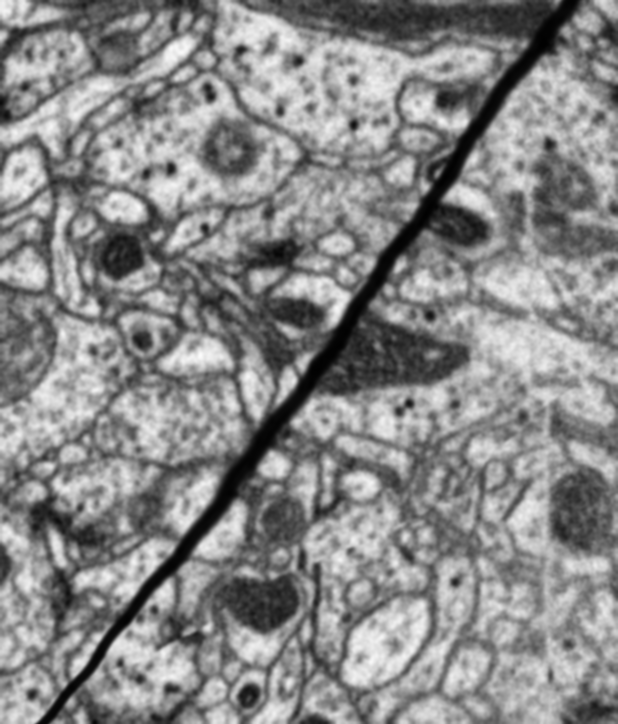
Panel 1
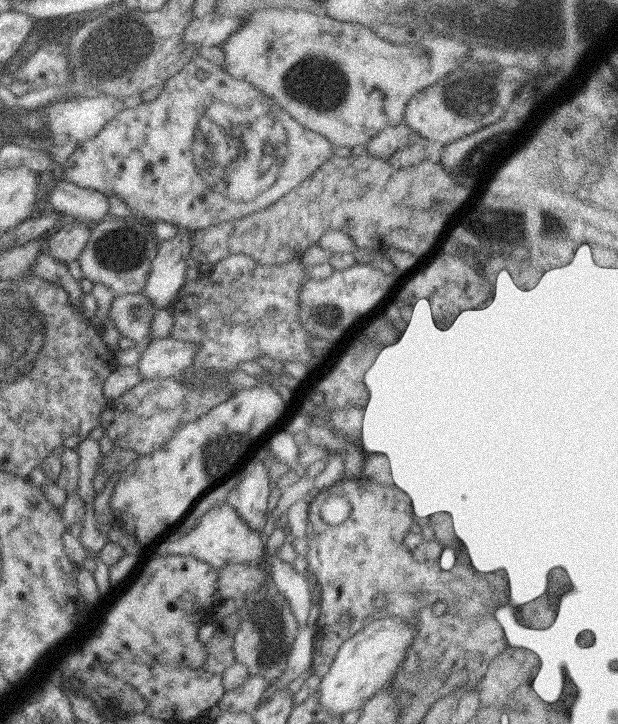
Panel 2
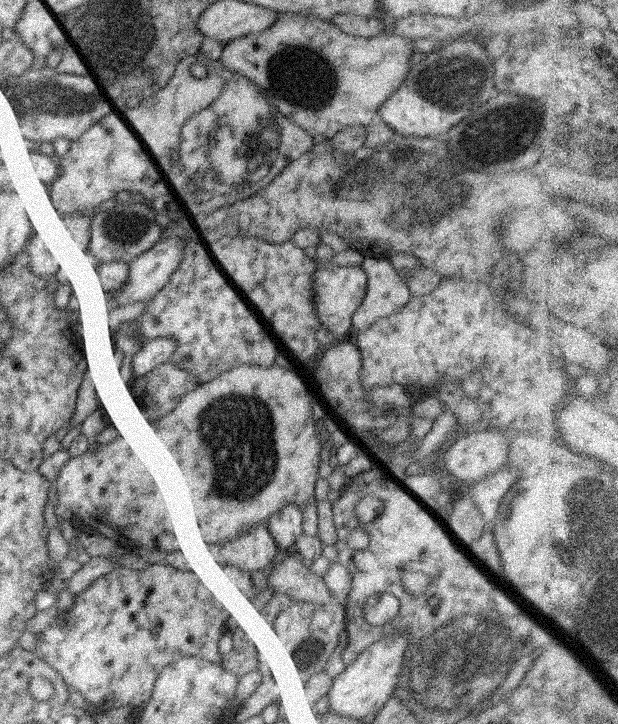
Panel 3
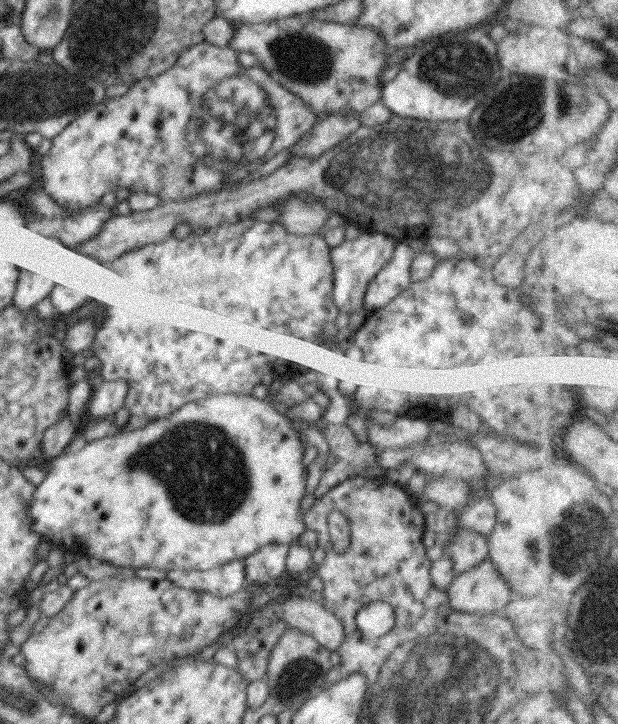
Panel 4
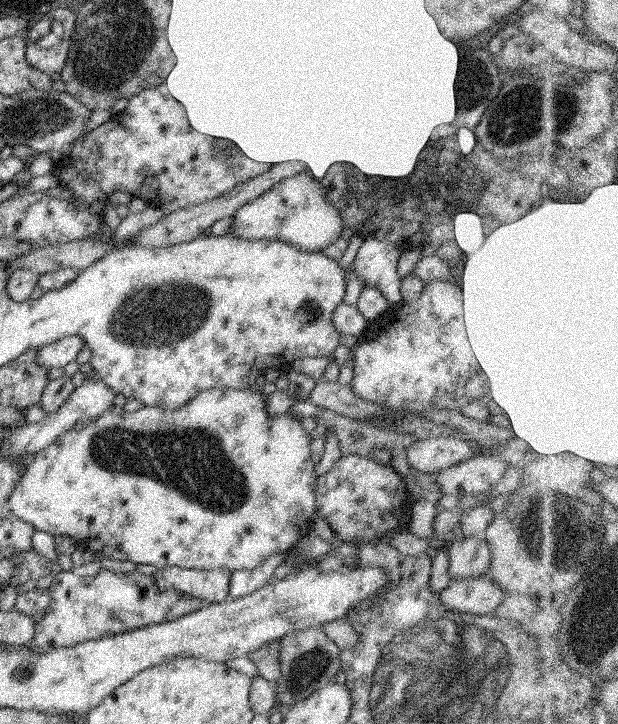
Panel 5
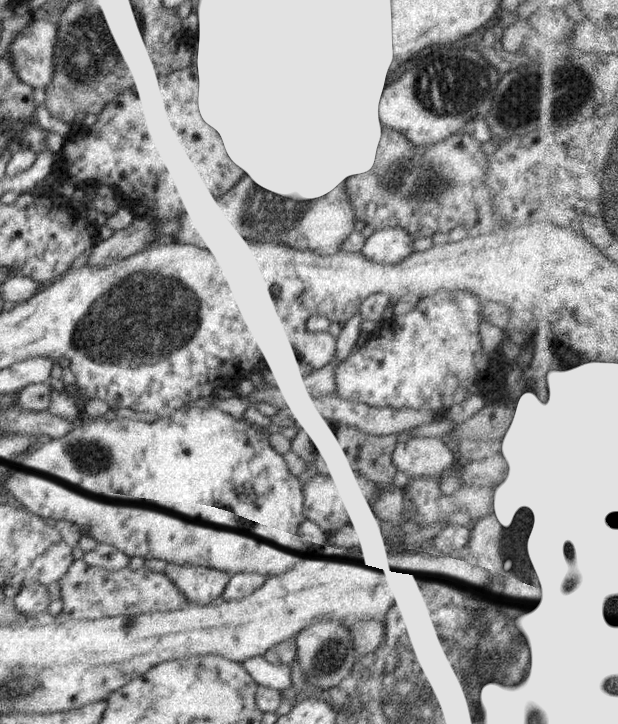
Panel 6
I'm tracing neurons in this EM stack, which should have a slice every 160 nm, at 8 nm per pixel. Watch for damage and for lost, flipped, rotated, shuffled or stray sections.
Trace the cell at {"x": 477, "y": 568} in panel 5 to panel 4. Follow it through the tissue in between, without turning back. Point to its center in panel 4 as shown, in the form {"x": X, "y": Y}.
{"x": 470, "y": 547}

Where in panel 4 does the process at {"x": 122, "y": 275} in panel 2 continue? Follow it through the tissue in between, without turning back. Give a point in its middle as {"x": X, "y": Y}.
{"x": 73, "y": 232}

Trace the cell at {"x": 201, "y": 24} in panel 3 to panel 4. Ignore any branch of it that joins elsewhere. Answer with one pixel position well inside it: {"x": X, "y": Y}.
{"x": 245, "y": 5}

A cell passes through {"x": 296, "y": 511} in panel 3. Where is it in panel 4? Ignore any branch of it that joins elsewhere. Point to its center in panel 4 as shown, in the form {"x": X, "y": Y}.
{"x": 264, "y": 565}

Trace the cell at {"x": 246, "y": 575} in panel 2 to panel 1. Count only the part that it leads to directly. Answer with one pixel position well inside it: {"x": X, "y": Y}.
{"x": 193, "y": 577}

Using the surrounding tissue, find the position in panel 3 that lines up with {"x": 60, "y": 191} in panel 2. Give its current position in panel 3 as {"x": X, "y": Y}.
{"x": 75, "y": 173}

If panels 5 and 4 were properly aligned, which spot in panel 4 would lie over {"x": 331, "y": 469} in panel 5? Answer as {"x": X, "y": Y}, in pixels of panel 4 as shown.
{"x": 330, "y": 476}

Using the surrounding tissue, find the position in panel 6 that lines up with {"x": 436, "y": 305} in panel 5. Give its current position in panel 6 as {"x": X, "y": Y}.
{"x": 430, "y": 307}

